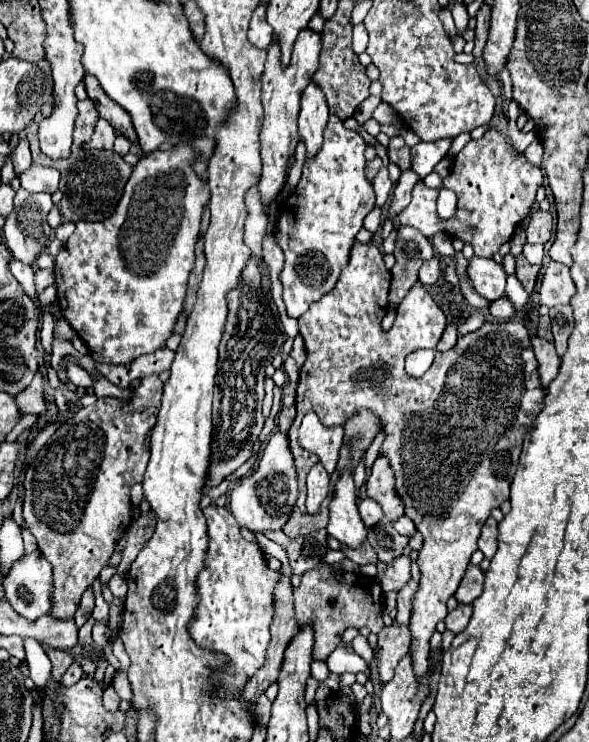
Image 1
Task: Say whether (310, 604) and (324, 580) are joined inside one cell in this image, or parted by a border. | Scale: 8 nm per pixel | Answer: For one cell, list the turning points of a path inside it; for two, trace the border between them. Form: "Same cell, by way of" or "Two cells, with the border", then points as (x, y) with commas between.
Same cell, by way of (324, 596)

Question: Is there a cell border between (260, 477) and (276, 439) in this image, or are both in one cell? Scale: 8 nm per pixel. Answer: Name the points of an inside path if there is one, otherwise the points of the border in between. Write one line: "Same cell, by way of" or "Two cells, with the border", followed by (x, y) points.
Same cell, by way of (268, 458)

